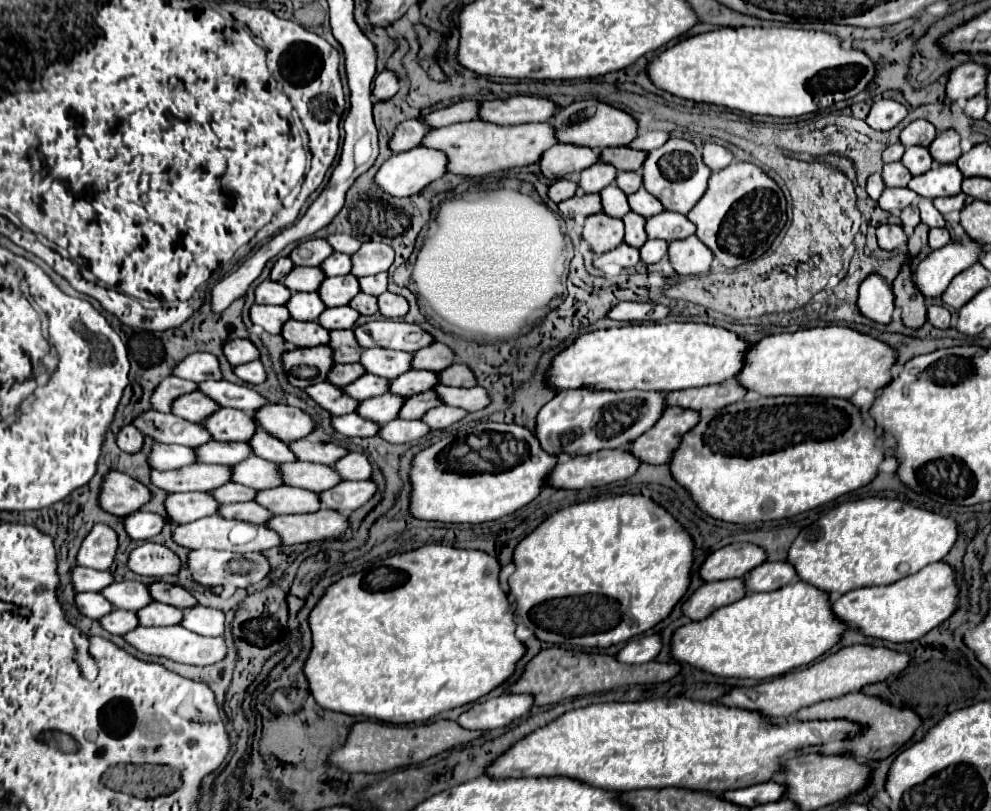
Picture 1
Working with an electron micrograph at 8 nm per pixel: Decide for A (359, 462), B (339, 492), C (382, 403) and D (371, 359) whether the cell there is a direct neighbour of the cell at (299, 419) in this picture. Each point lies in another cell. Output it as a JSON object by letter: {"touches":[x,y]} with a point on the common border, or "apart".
{"A":"apart","B":"apart","C":"apart","D":"apart"}

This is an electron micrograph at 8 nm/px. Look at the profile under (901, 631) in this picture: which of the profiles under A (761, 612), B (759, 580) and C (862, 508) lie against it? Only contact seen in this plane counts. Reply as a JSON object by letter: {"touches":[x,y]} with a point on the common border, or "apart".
{"A":{"touches":[836,614]},"B":"apart","C":{"touches":[889,583]}}

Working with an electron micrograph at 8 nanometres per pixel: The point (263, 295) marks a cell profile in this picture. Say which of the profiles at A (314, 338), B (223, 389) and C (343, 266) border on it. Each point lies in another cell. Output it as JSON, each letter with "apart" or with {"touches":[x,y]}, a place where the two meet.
{"A":"apart","B":"apart","C":"apart"}

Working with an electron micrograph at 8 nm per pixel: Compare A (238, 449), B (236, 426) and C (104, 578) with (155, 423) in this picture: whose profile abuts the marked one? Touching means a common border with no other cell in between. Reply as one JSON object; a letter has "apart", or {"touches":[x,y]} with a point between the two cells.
{"A":{"touches":[204,443]},"B":{"touches":[208,431]},"C":"apart"}

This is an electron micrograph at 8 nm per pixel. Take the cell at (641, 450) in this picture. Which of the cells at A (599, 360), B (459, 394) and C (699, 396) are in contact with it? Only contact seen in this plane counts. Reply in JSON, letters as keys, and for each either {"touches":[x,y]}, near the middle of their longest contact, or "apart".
{"A":"apart","B":"apart","C":{"touches":[684,407]}}

